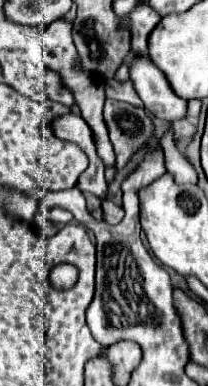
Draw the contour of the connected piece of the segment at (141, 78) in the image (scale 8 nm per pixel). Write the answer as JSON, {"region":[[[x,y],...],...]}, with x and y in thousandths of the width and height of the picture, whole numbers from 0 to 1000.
{"region":[[[630,142],[630,158],[630,210],[697,267],[697,288],[803,319],[880,308],[899,298],[899,256],[822,231],[793,189],[716,153],[649,153]]]}

